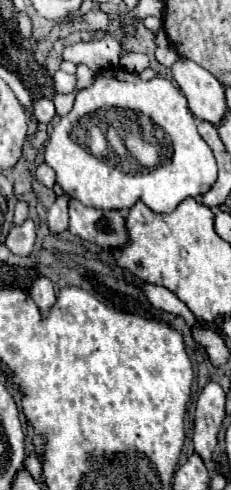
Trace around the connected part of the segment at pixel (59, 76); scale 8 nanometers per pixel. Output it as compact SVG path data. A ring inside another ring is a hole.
M62 70L54 72L52 80L54 80L54 90L56 90L56 92L60 92L60 94L74 92L74 88L76 88L76 76L66 74L66 72L62 72Z

